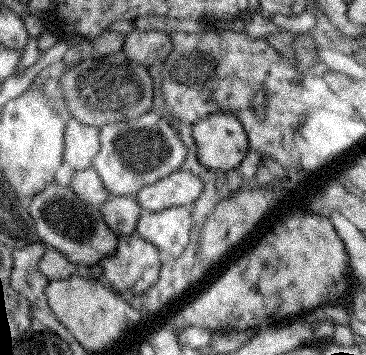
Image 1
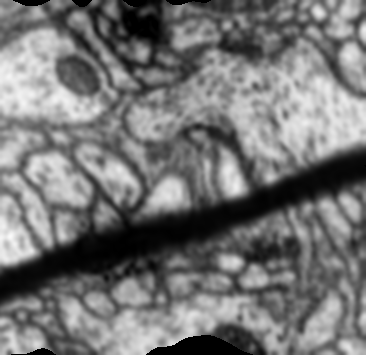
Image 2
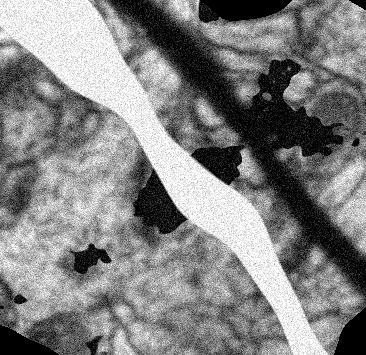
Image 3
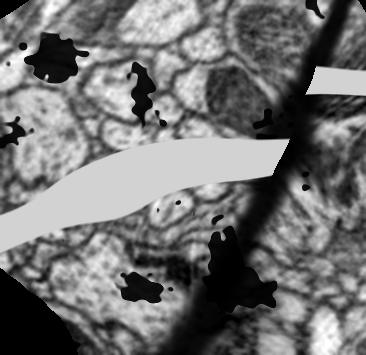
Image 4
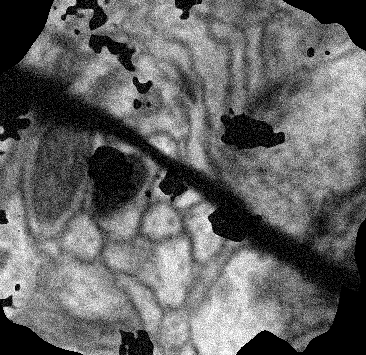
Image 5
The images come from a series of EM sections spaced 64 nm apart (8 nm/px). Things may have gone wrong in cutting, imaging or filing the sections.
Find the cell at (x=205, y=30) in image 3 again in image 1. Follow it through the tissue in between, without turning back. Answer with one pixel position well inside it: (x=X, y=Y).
(x=30, y=137)

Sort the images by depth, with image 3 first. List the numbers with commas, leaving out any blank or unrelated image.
3, 2, 5, 4, 1

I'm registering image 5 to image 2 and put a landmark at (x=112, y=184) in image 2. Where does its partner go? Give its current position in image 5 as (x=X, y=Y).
(x=200, y=226)

